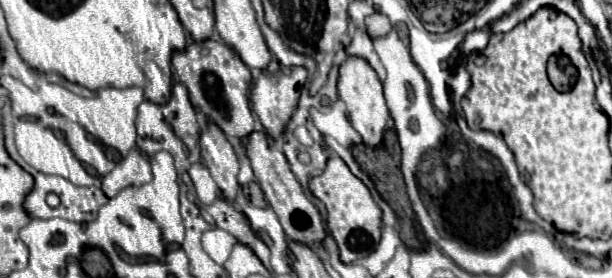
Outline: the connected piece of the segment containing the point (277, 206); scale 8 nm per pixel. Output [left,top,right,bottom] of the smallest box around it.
[244,131,324,247]

